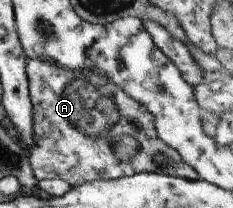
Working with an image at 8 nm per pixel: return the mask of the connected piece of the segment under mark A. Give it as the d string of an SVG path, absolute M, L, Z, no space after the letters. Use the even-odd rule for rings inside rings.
M28 59L25 66L28 81L28 92L32 109L32 144L28 150L30 166L34 178L62 179L70 186L90 182L97 179L116 180L123 176L132 176L141 172L160 172L168 176L186 180L199 180L197 172L189 167L173 148L165 145L156 134L152 115L138 101L130 98L121 87L108 84L105 77L96 71L88 70L78 74L76 71L60 68L55 64L41 60ZM129 134L140 145L140 150L126 162L119 162L112 154L113 135ZM156 153L162 153L167 159L166 166L158 166L153 161Z

